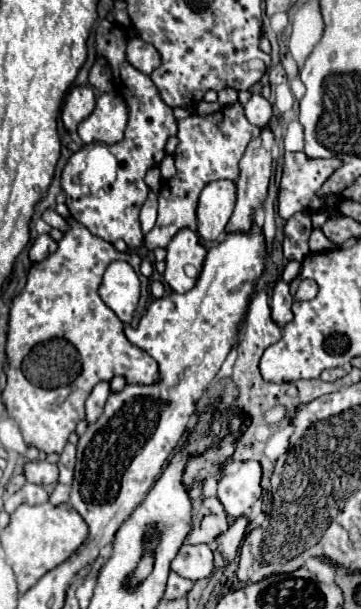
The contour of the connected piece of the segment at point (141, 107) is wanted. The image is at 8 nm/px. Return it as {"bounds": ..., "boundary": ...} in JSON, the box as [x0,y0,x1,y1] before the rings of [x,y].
{"bounds":[61,20,177,248],"boundary":[[[103,20],[97,28],[95,50],[97,50],[97,56],[101,56],[109,62],[117,94],[125,100],[125,104],[129,108],[129,122],[125,128],[125,138],[111,148],[111,150],[115,150],[115,158],[119,158],[117,180],[113,182],[111,188],[103,188],[95,194],[91,194],[91,190],[87,190],[87,188],[75,186],[73,178],[75,178],[75,170],[79,168],[79,152],[77,152],[75,156],[71,156],[71,160],[67,162],[67,166],[63,170],[61,186],[67,194],[67,206],[69,206],[71,216],[79,224],[87,226],[87,230],[91,230],[91,234],[95,234],[107,242],[115,242],[117,238],[123,238],[129,248],[137,248],[143,242],[139,210],[149,194],[149,188],[143,182],[143,178],[145,178],[145,172],[157,164],[157,160],[159,160],[157,152],[165,152],[167,138],[177,134],[177,122],[175,122],[171,108],[159,98],[157,88],[151,82],[151,78],[147,74],[135,70],[127,62],[125,46],[127,46],[125,32],[117,24]]]}

